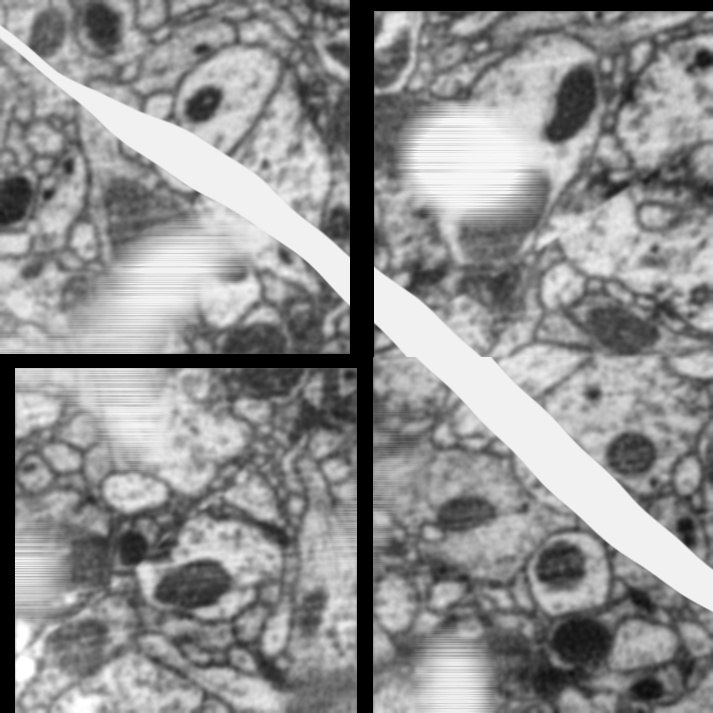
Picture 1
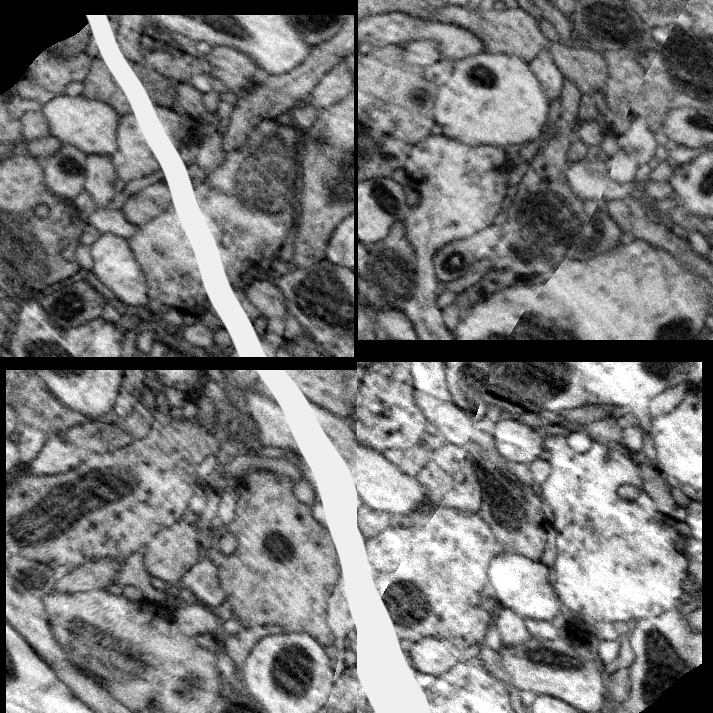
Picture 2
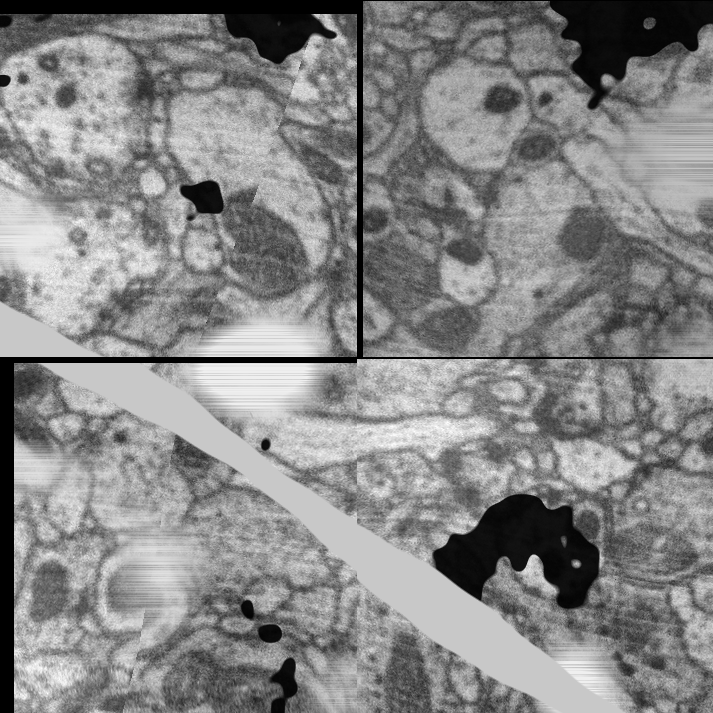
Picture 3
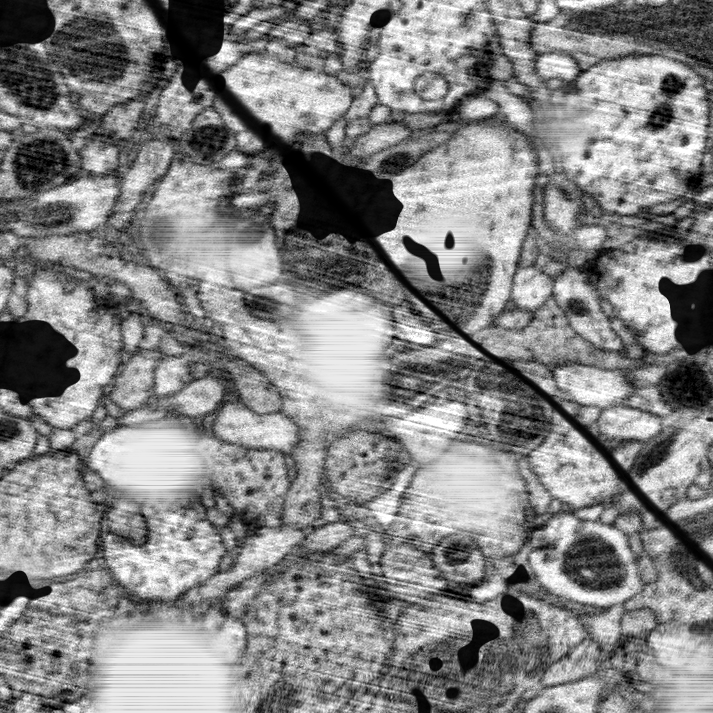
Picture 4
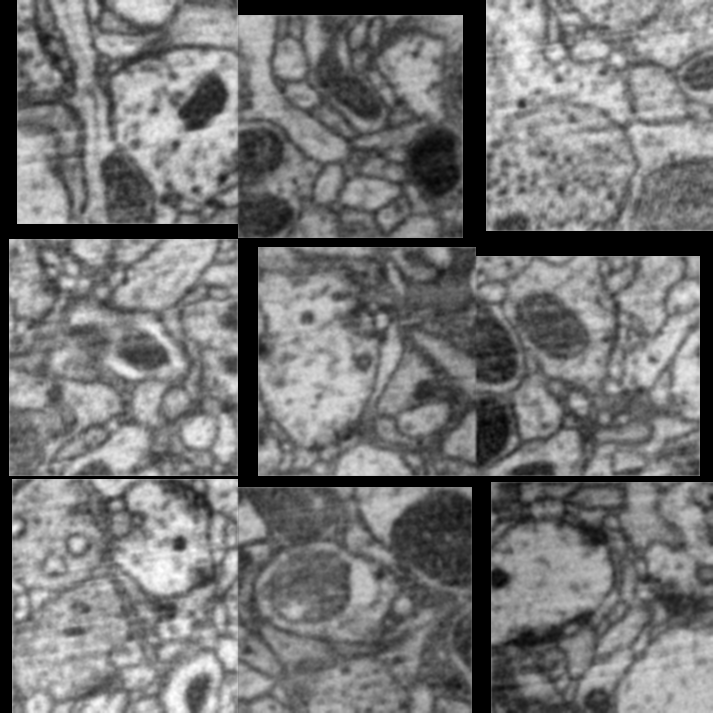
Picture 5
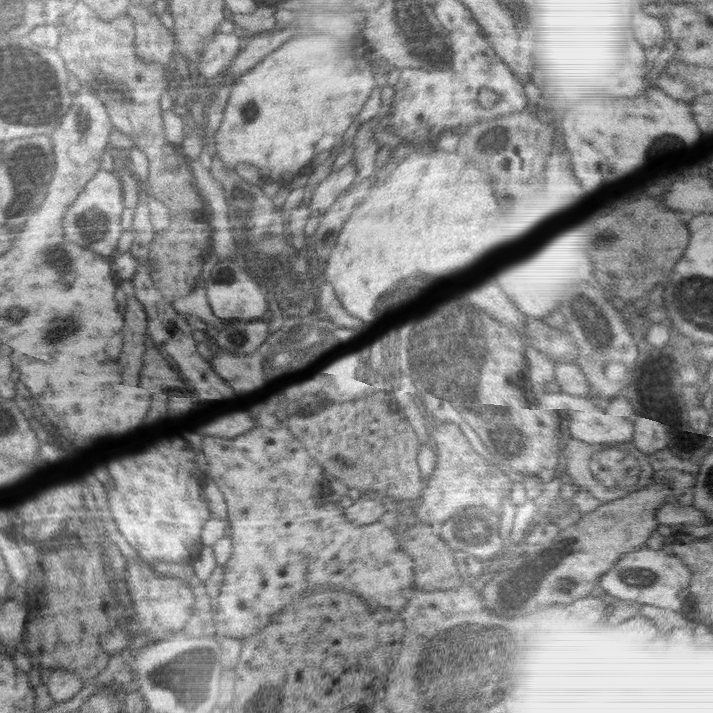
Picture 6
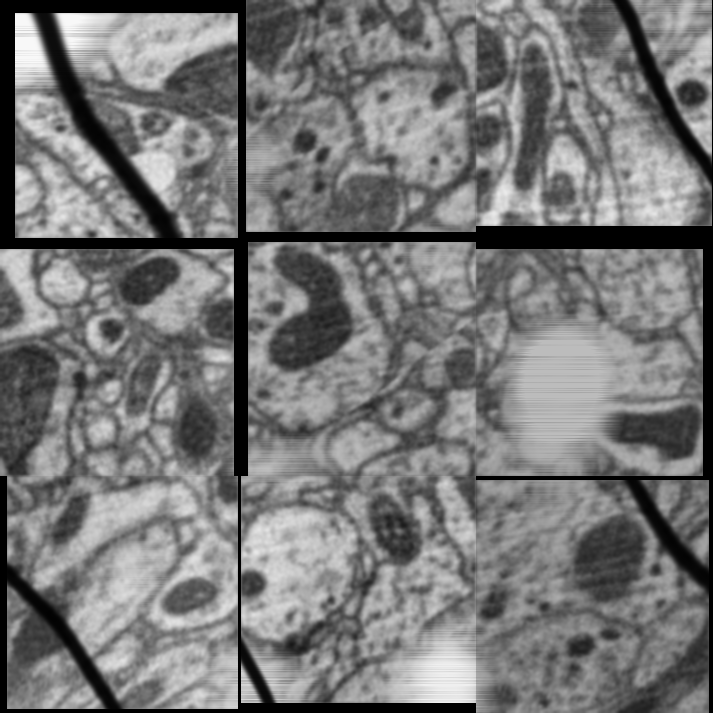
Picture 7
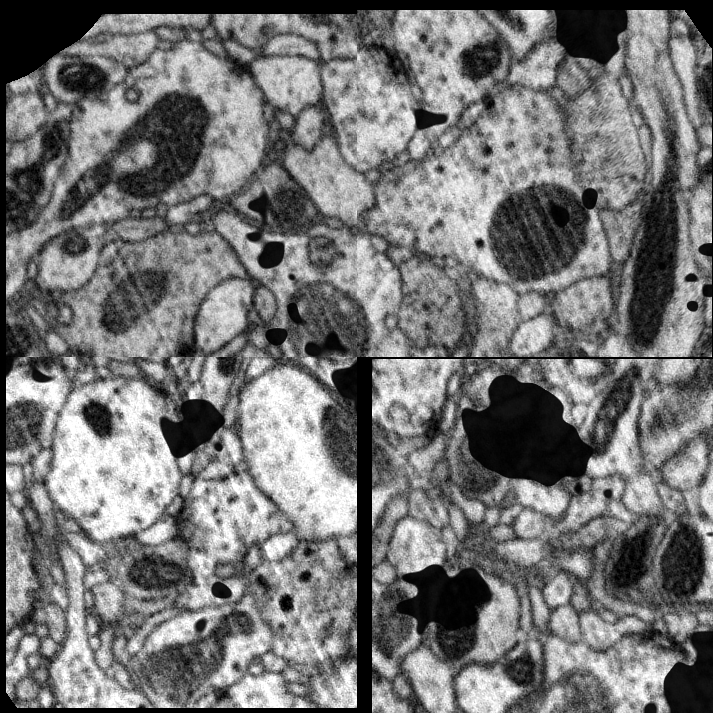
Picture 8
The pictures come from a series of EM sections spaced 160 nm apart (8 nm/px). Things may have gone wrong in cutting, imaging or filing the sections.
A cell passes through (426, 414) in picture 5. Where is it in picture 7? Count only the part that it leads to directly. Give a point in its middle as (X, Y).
(407, 410)

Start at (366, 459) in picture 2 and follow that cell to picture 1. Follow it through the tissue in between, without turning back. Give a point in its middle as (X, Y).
(537, 362)

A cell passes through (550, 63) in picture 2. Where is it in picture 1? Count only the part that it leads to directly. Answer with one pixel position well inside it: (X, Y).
(257, 30)

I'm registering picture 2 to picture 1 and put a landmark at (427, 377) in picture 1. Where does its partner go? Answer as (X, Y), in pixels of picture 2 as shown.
(380, 421)

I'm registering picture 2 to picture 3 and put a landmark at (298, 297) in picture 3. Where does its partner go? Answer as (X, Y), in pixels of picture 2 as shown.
(426, 384)

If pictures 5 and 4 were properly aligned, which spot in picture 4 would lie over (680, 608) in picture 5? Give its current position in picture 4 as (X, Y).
(413, 140)

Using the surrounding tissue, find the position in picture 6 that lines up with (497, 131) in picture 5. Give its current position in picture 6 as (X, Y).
(252, 605)

